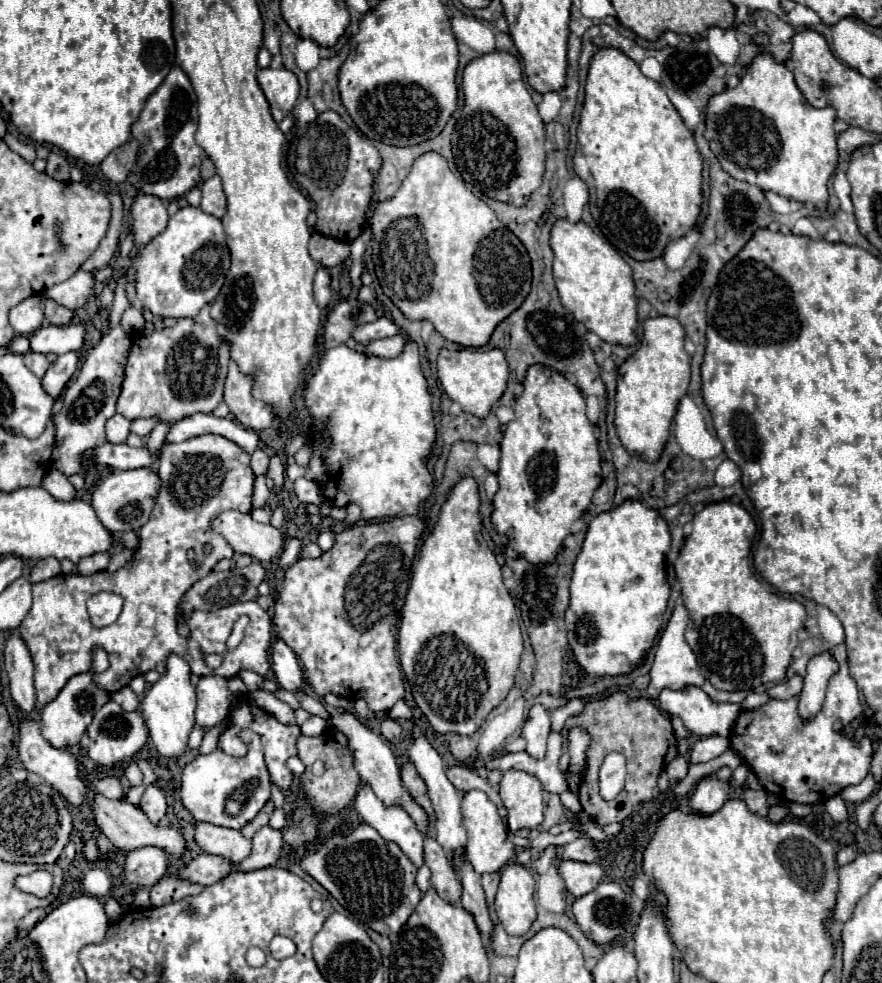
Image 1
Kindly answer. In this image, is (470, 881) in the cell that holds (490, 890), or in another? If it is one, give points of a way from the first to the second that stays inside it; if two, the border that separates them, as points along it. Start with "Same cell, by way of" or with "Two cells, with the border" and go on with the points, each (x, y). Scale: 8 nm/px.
Two cells, with the border (481, 875), (481, 886), (485, 893), (487, 909), (489, 911), (489, 915), (493, 922), (493, 925)

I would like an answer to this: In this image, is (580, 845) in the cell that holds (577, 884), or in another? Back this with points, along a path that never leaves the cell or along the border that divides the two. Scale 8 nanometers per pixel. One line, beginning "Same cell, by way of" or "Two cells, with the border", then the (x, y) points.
Two cells, with the border (560, 860), (575, 860), (578, 862), (587, 863), (599, 861)

